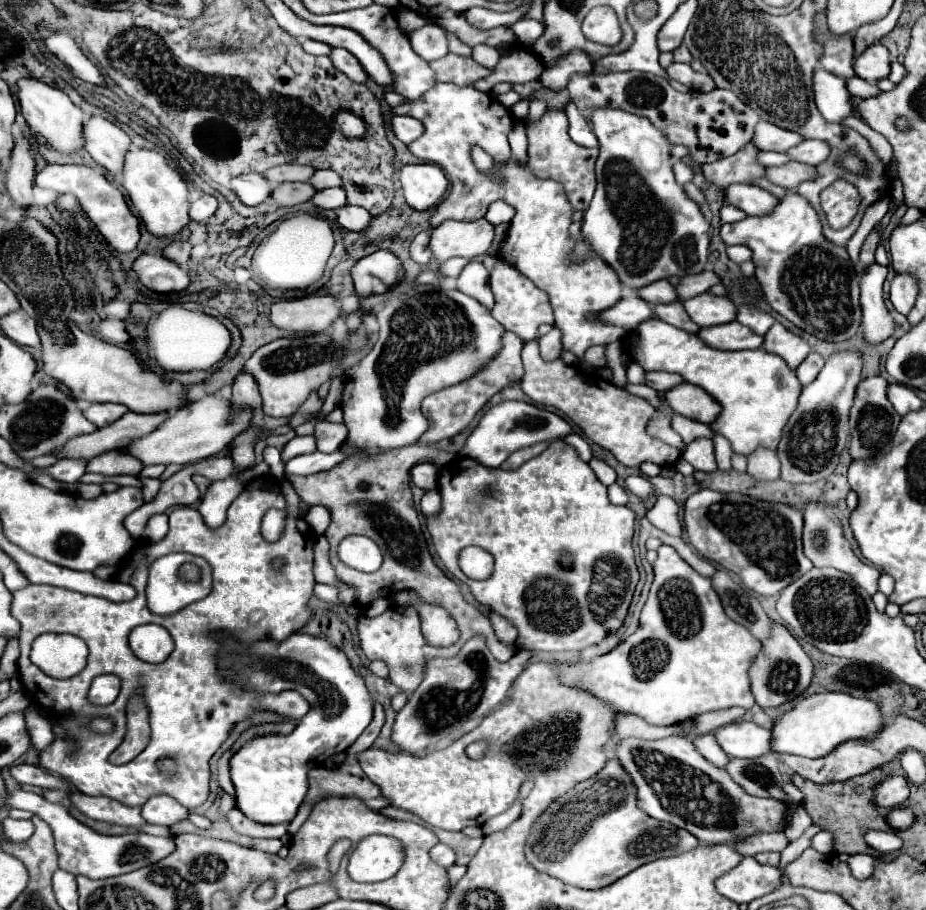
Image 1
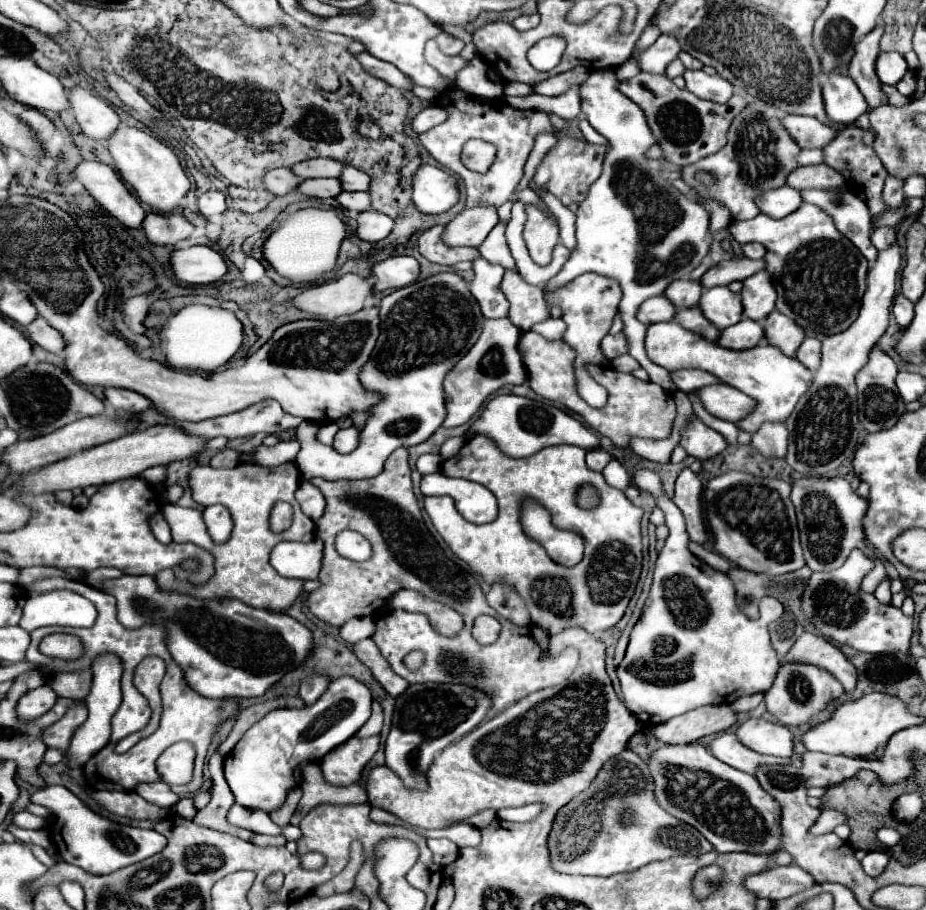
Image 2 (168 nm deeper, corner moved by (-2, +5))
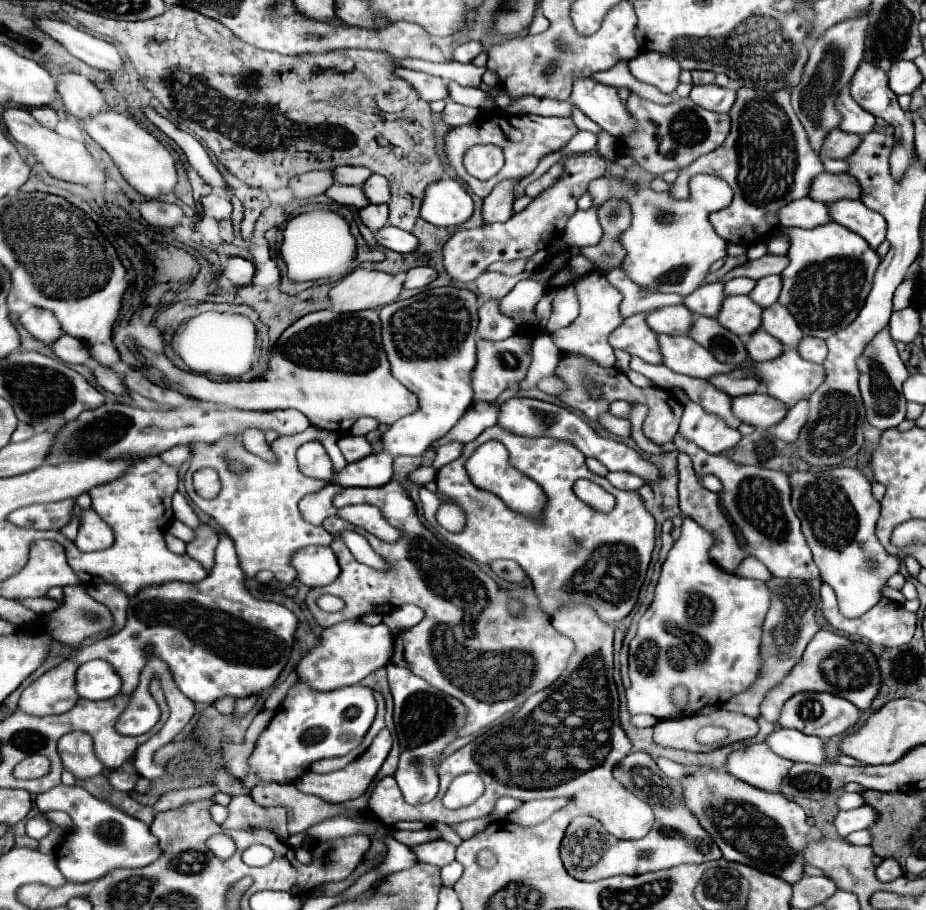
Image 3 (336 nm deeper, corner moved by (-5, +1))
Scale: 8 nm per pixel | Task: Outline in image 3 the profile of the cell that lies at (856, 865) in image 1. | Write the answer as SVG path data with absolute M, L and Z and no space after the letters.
M884 859L878 867L876 867L876 877L880 881L894 881L896 877L902 877L904 869L900 867L900 863L896 859Z

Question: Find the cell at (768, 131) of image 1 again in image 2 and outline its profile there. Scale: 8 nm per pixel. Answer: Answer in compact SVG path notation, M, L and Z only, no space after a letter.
M785 115L781 119L781 125L785 125L785 131L803 149L807 149L807 147L809 149L813 149L813 147L821 149L837 135L835 129L819 123L813 117L803 117L803 115Z

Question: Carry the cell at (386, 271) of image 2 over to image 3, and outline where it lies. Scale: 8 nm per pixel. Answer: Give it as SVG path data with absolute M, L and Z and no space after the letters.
M414 267L406 273L404 289L424 289L438 277L438 271L434 267Z

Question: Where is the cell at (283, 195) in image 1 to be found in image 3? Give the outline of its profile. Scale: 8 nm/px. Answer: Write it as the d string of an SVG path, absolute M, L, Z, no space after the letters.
M332 185L328 191L326 191L326 195L332 199L332 201L336 201L336 203L340 203L340 205L346 205L346 207L356 207L356 209L364 209L364 207L368 207L368 197L364 195L364 191L362 191L362 187L344 187L344 185Z

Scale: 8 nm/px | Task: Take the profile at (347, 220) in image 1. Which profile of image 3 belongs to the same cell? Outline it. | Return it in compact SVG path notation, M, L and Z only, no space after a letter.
M392 225L376 231L376 239L382 247L398 251L398 253L414 253L420 247L420 241L412 233L396 229Z

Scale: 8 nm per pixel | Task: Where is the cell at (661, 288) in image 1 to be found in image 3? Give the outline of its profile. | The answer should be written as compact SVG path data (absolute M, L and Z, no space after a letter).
M710 283L710 285L700 285L692 295L688 295L684 305L696 315L714 317L720 313L724 297L726 297L724 283Z

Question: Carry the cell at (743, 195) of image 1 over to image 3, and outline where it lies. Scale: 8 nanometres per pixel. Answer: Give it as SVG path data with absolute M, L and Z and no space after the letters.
M798 199L780 209L780 225L784 227L816 227L832 223L828 205L814 199Z

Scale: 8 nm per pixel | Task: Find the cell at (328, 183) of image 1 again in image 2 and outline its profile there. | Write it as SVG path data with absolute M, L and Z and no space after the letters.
M345 167L341 171L339 181L341 181L343 191L367 191L369 189L369 177L355 167Z

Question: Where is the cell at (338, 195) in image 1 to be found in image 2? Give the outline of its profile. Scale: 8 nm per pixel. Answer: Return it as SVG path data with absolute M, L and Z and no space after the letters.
M343 191L335 197L335 201L343 207L343 209L349 209L349 211L355 211L355 213L361 213L361 211L367 211L371 207L371 201L369 201L369 193L349 193L349 191Z

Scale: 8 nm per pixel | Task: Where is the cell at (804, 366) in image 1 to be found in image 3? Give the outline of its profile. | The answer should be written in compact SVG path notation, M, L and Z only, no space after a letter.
M804 337L798 345L798 353L808 359L808 361L814 361L814 363L822 363L828 355L828 347L826 347L826 341L824 339L818 339L818 337Z

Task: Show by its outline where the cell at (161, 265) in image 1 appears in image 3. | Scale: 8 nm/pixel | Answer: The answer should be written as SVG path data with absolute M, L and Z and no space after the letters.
M232 257L230 259L230 265L226 267L224 275L232 281L232 285L236 287L246 287L252 283L254 279L254 273L256 273L256 267L252 261L248 259L242 259L242 257Z

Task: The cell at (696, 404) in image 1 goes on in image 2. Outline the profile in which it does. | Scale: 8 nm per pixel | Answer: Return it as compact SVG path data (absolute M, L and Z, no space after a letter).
M725 383L707 385L703 389L697 389L695 395L699 397L699 401L705 405L705 409L711 415L731 421L731 423L737 423L747 413L751 413L751 409L755 405L751 397L743 395L741 391L737 391Z

